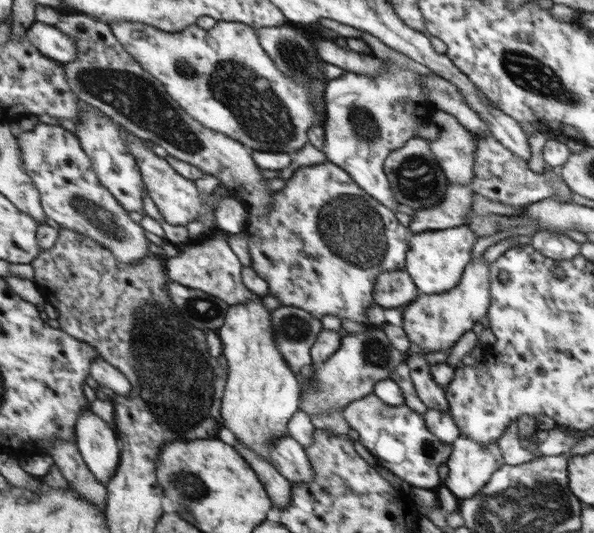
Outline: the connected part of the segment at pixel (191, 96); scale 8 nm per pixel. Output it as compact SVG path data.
M114 21L111 24L114 28L114 34L121 39L122 44L130 51L130 54L133 54L134 57L142 63L142 66L145 66L146 70L149 70L156 78L161 79L165 83L166 88L170 91L170 94L178 101L180 104L189 111L190 114L197 118L204 126L212 128L212 130L218 130L218 132L224 132L228 134L230 138L234 138L236 142L241 142L248 148L250 151L260 151L260 152L270 152L270 153L286 153L296 152L300 148L304 148L304 144L308 142L308 130L312 126L322 127L325 122L325 113L316 111L314 107L314 102L318 100L323 100L323 94L325 93L325 80L314 81L312 83L312 89L306 87L306 85L300 85L292 79L286 77L278 67L274 64L274 61L270 59L268 53L264 51L260 41L258 40L257 29L254 27L248 26L243 22L228 22L228 21L217 21L217 24L209 30L205 30L198 25L192 25L186 28L183 31L167 31L162 30L155 26L150 26L146 23L141 22L130 22L130 21Z

